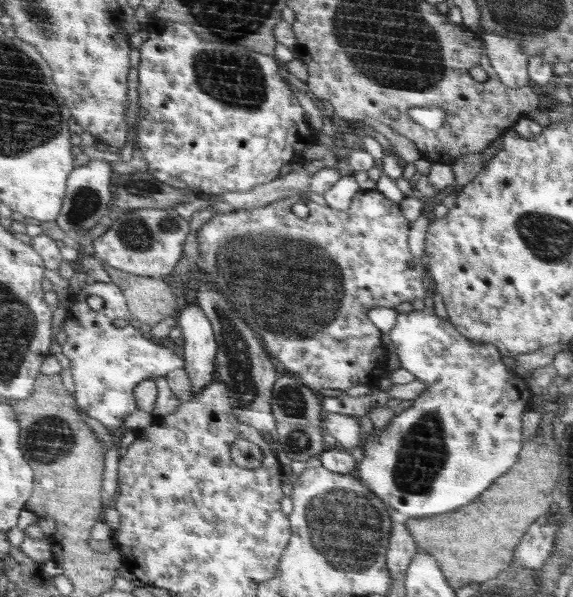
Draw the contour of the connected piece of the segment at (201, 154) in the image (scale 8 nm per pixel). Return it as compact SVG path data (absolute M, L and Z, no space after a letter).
M151 20L148 23L147 31L150 36L139 48L140 63L139 67L139 86L138 98L140 109L138 110L138 146L142 150L144 158L148 164L147 172L160 182L170 186L196 191L200 194L214 195L223 192L250 191L251 188L270 183L280 174L280 168L298 156L304 148L310 148L314 142L312 128L306 124L304 110L296 102L292 90L284 84L284 80L278 74L278 62L267 54L254 52L254 49L242 46L228 46L228 44L210 44L197 33L194 34L188 26L180 23L168 23L158 20Z

